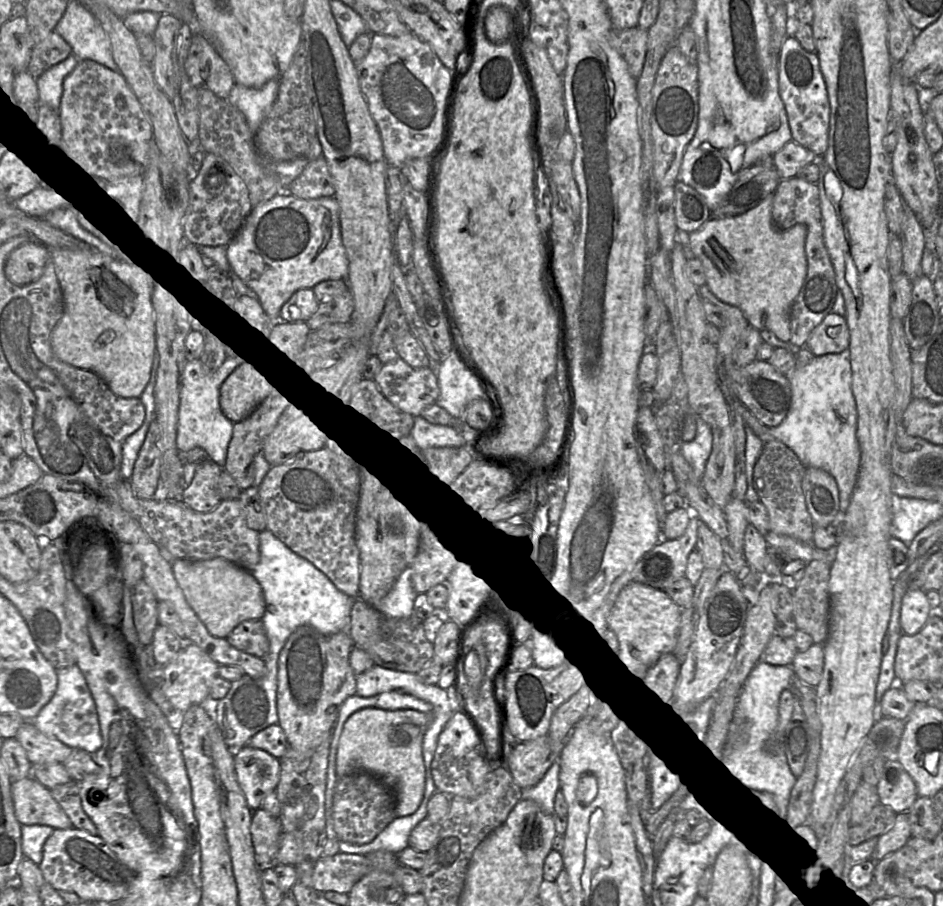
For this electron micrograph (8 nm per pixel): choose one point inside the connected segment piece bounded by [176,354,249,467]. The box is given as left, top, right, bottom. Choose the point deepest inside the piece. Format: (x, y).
(200, 423)

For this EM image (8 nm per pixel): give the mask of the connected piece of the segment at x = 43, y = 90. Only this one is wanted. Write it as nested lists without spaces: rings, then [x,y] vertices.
[[[71,53],[65,60],[53,65],[36,79],[39,104],[59,111],[64,79],[74,70],[79,61]]]

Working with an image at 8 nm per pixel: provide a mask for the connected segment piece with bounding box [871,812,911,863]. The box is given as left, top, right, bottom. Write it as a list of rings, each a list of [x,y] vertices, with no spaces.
[[[906,812],[897,814],[894,824],[877,838],[871,861],[876,863],[900,850],[910,838],[911,829]]]

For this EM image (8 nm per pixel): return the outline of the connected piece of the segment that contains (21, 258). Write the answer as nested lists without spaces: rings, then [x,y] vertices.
[[[32,238],[9,254],[5,276],[17,286],[27,285],[40,278],[49,261],[50,249]]]

